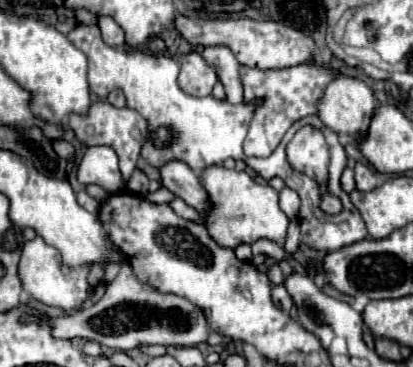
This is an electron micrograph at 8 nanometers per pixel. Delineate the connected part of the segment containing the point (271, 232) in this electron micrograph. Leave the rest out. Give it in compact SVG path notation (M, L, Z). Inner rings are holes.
M223 165L203 169L201 183L211 199L211 211L205 213L207 229L219 245L235 249L241 243L255 243L259 239L271 239L279 245L285 243L289 219L279 209L279 193L273 187L259 185L247 173L225 169Z

